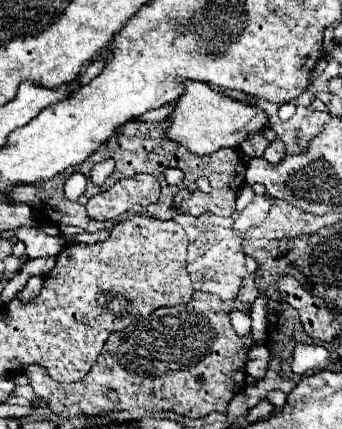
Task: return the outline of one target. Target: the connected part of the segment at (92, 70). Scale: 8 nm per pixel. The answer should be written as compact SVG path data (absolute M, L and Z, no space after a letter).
M98 59L98 61L94 61L92 65L88 65L86 67L86 71L78 77L78 83L86 83L86 81L90 81L90 79L94 79L98 73L102 71L102 61Z

